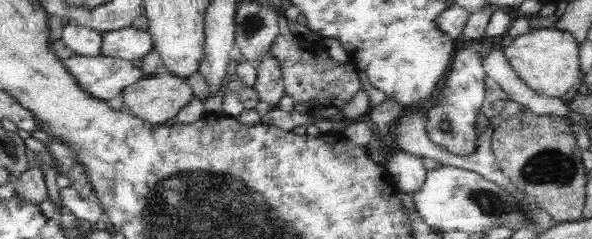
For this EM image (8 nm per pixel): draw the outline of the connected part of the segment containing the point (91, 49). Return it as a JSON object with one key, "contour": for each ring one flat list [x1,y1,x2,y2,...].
{"contour":[[62,17,66,21,61,36,65,44,73,50,73,54,93,57,100,55,102,46,102,33,85,26,78,26,67,22,66,17]]}

